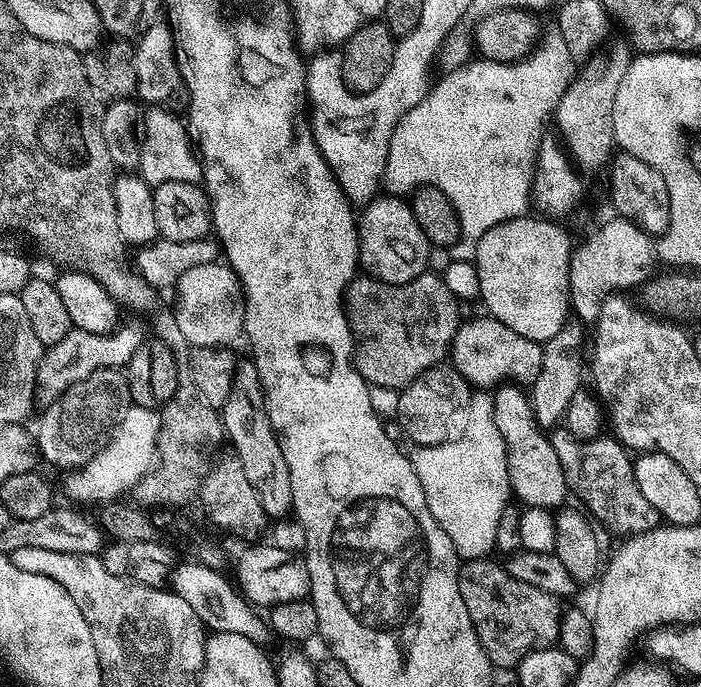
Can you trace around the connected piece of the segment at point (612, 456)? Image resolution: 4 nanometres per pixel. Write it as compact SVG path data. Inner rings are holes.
M556 430L551 433L550 439L554 454L558 454L558 462L564 471L564 481L568 483L569 493L581 500L579 503L586 509L587 515L601 529L612 524L612 532L617 538L640 535L659 525L662 518L636 488L636 482L632 478L629 449L619 440L607 435L601 434L595 440L578 440L567 430ZM603 492L612 492L612 520L596 505L596 499Z

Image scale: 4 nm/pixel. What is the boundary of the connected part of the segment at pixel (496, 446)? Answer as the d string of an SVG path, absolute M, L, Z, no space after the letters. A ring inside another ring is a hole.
M484 392L471 395L467 421L463 433L457 440L430 446L416 446L411 450L408 457L422 484L429 515L434 517L440 528L446 531L447 536L454 543L457 556L465 561L483 559L489 555L495 547L498 522L508 506L511 495L508 454L505 443L502 442L501 432L494 424L491 397Z

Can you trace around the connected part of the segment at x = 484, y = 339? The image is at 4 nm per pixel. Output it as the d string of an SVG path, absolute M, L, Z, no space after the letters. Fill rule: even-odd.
M492 315L482 316L481 320L465 319L459 325L450 349L451 367L476 390L492 390L505 382L531 386L542 368L542 344L522 337Z

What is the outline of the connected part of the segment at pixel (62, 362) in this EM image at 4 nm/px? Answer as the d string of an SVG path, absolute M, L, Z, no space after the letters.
M132 320L121 323L113 332L102 334L90 334L81 328L72 328L64 338L56 345L49 347L40 357L40 365L36 371L36 394L35 399L41 400L41 405L53 404L60 395L75 389L83 380L91 381L93 377L104 370L120 370L134 358L134 350L146 338L146 328L138 321Z

